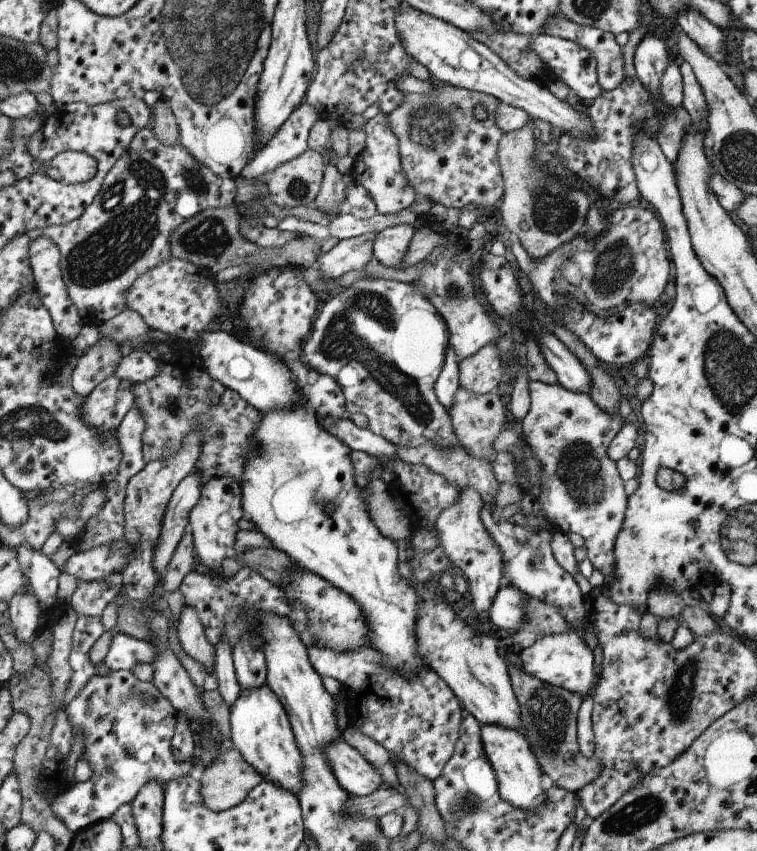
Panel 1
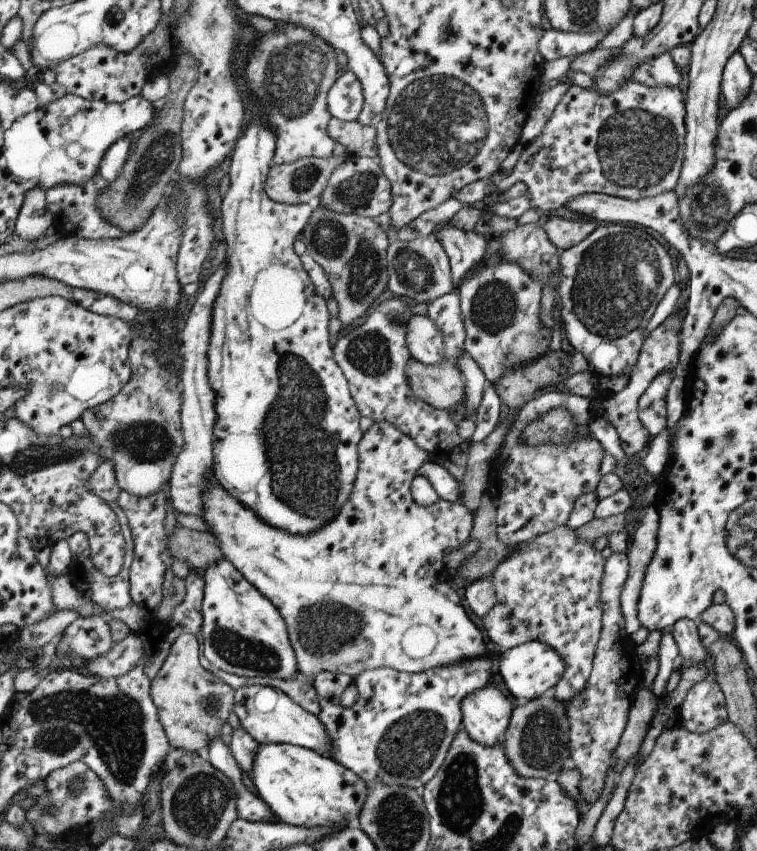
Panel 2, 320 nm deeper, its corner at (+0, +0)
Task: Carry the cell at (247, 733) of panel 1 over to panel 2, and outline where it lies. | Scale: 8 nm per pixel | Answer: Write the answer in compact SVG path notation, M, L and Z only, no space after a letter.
M287 743L258 745L250 778L256 794L281 823L319 828L354 825L367 796L367 784L331 757Z

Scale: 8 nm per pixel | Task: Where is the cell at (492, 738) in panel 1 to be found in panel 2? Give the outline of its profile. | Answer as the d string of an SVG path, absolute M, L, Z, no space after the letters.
M488 683L466 694L460 711L461 728L469 738L485 746L501 744L512 708L511 702L497 688Z

